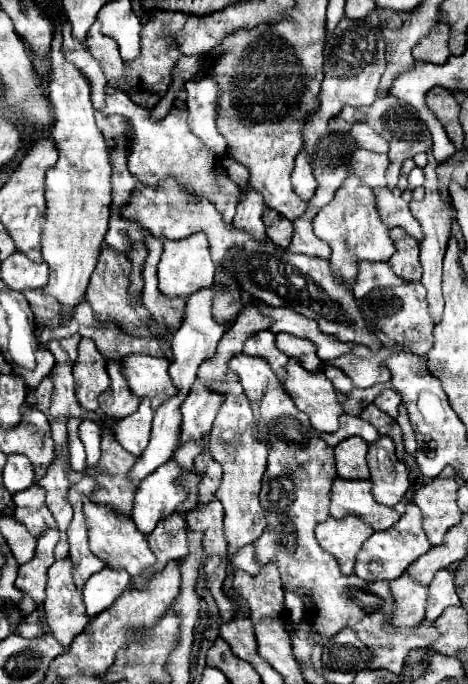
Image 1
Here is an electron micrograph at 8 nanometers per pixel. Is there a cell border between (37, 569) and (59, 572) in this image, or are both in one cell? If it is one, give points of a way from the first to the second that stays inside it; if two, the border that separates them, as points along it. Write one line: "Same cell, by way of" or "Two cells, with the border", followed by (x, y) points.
Two cells, with the border (42, 608), (46, 600), (46, 585), (48, 580), (48, 571), (49, 568), (56, 561)

